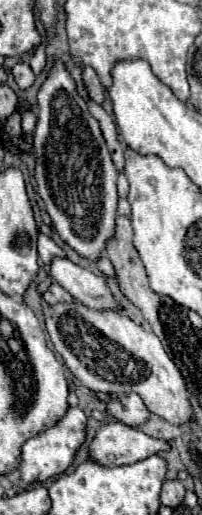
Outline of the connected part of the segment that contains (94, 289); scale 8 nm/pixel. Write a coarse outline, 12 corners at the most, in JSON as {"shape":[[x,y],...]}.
{"shape":[[52,258],[50,280],[82,304],[118,310],[104,278]]}

